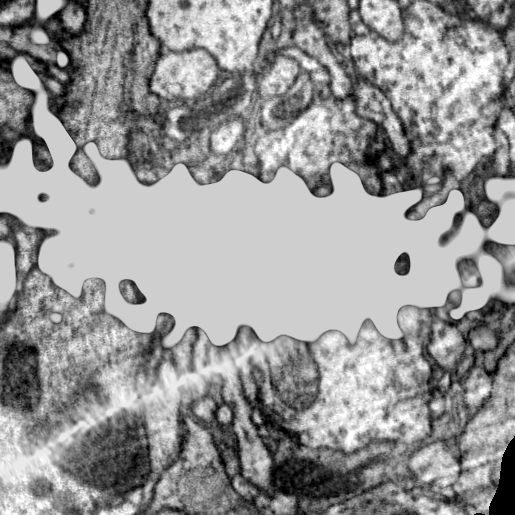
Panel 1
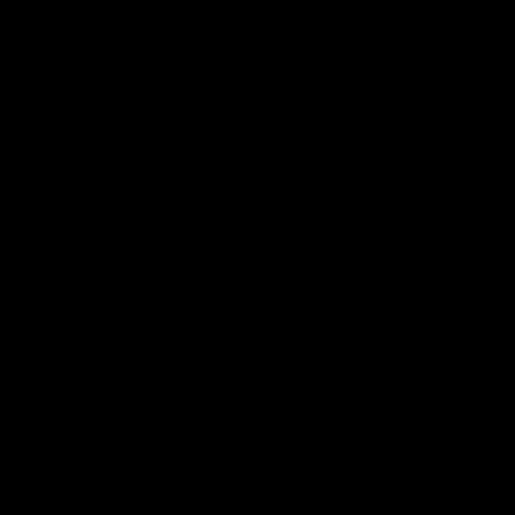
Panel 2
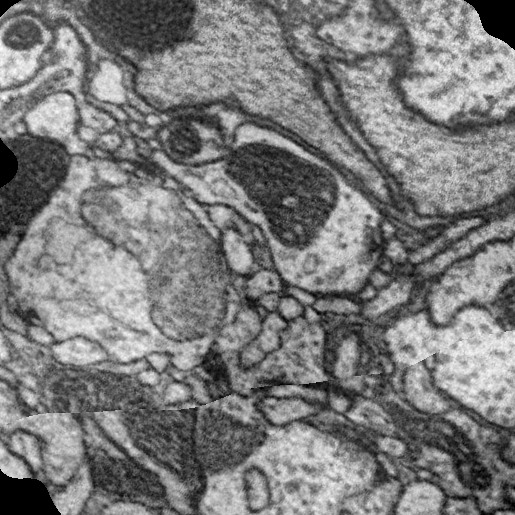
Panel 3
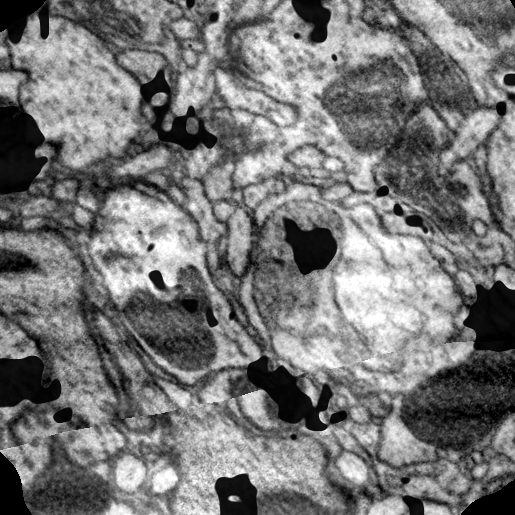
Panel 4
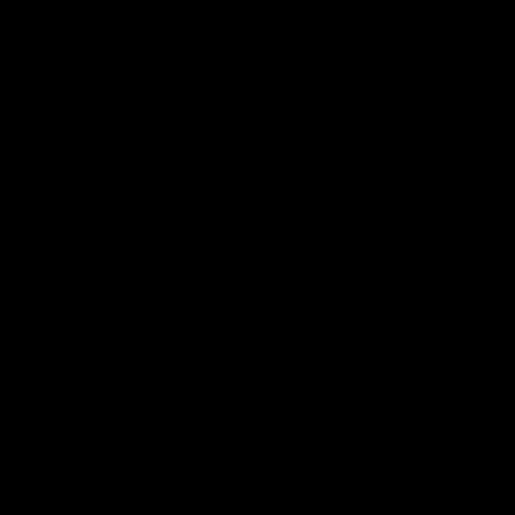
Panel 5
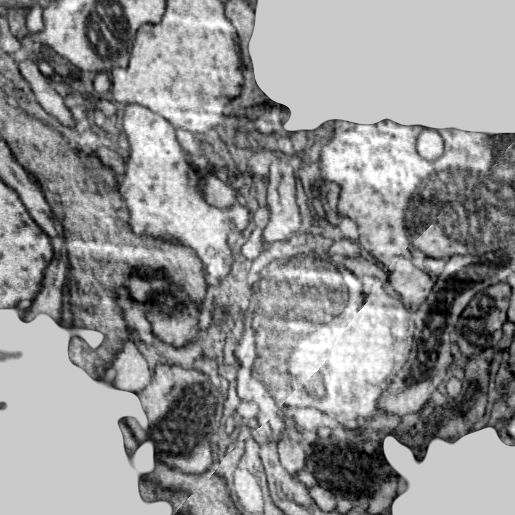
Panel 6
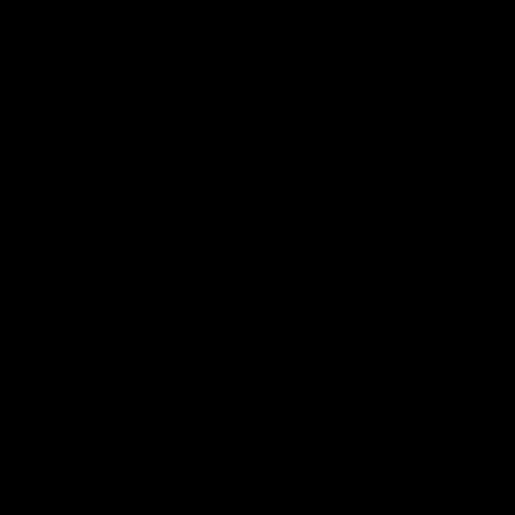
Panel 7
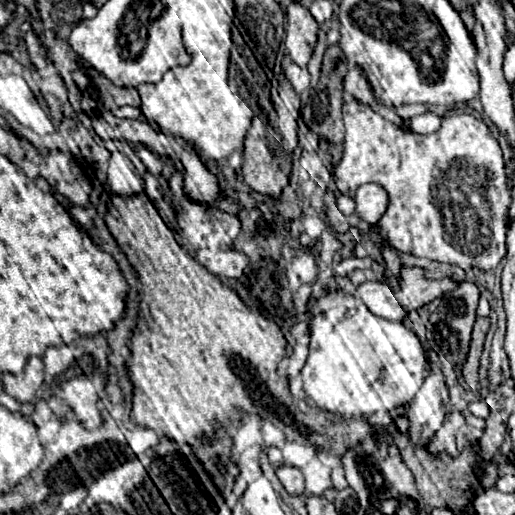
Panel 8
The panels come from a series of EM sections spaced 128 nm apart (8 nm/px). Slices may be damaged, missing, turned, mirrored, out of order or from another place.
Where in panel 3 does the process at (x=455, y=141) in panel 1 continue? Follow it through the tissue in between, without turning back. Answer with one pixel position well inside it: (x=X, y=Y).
(x=312, y=477)

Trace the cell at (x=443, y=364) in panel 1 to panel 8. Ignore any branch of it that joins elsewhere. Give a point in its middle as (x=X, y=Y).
(x=382, y=299)

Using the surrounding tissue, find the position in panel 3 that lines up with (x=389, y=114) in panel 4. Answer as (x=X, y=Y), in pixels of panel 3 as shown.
(x=188, y=442)

